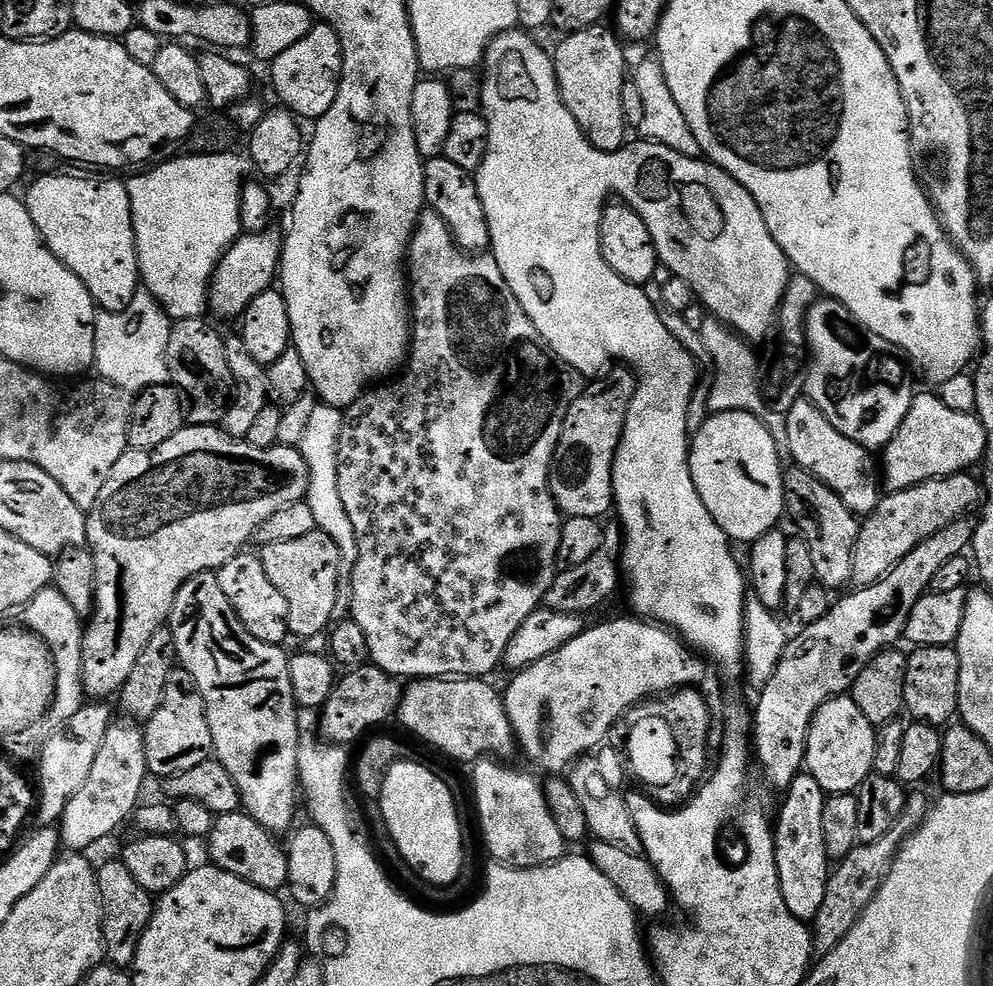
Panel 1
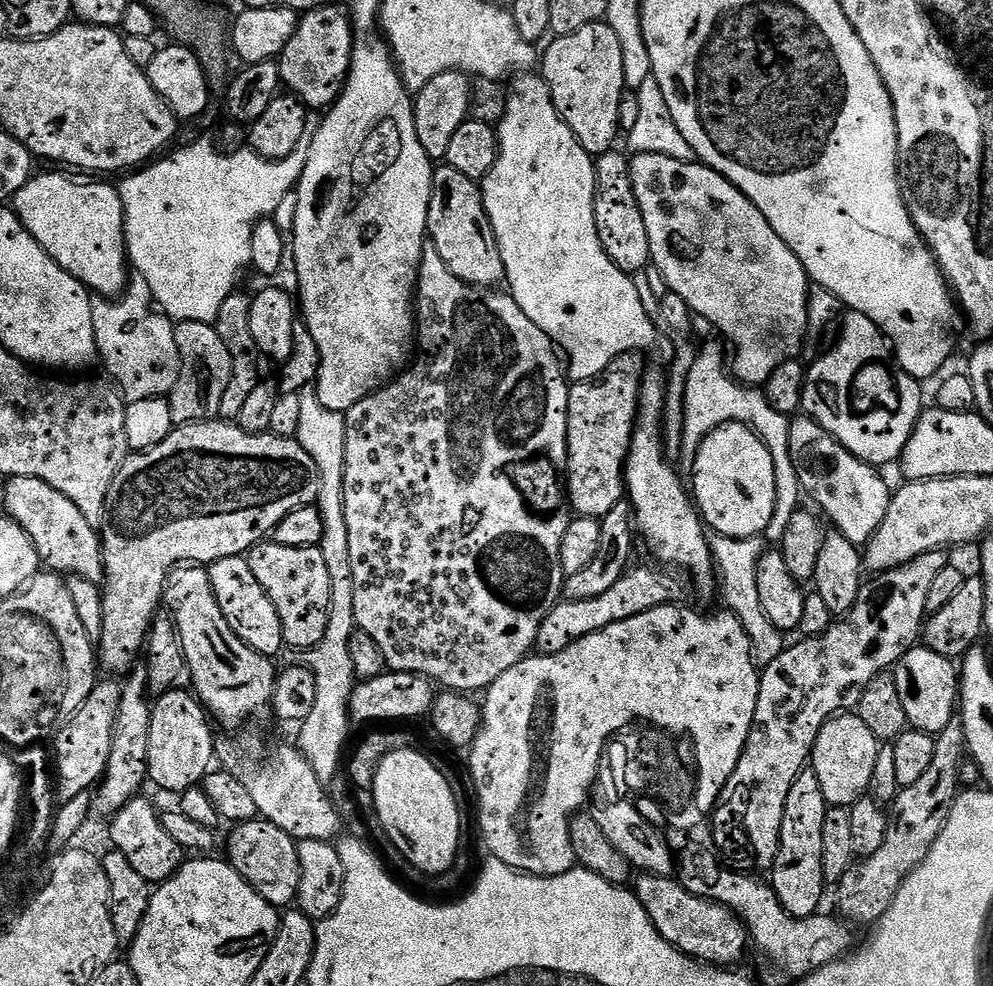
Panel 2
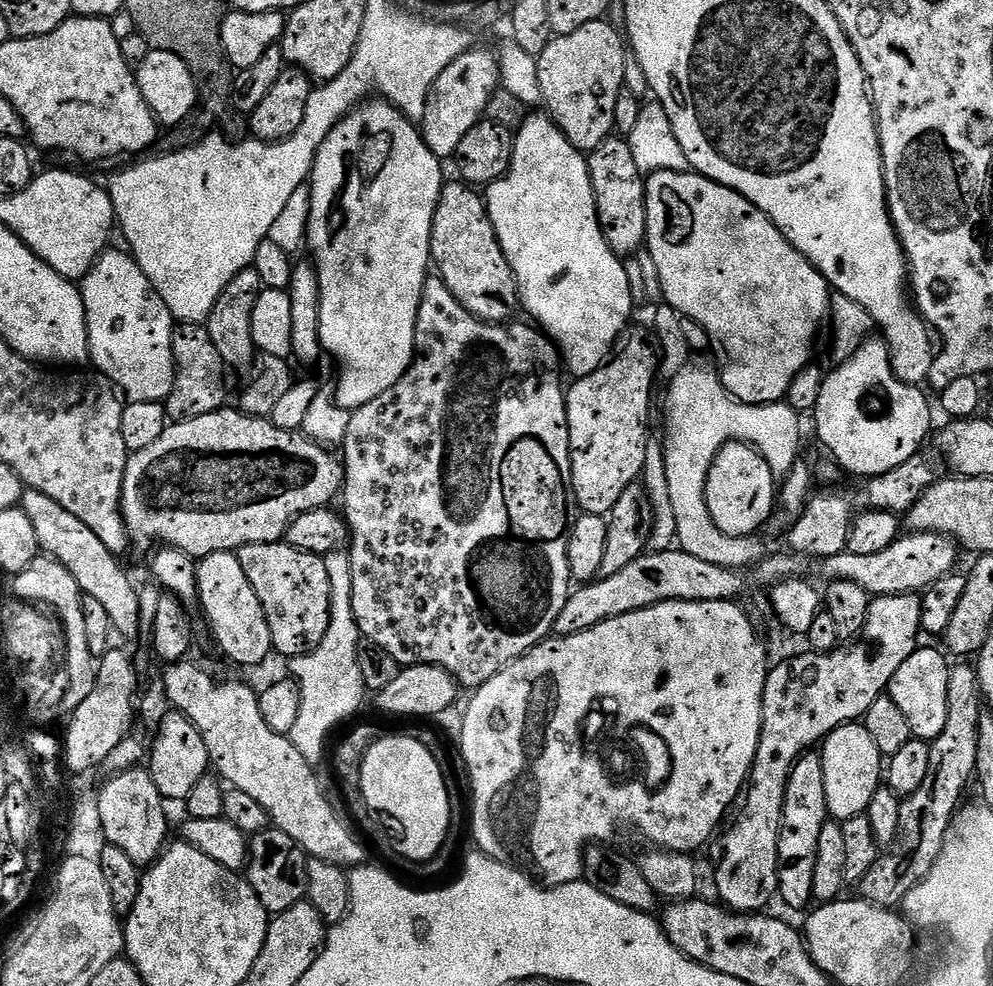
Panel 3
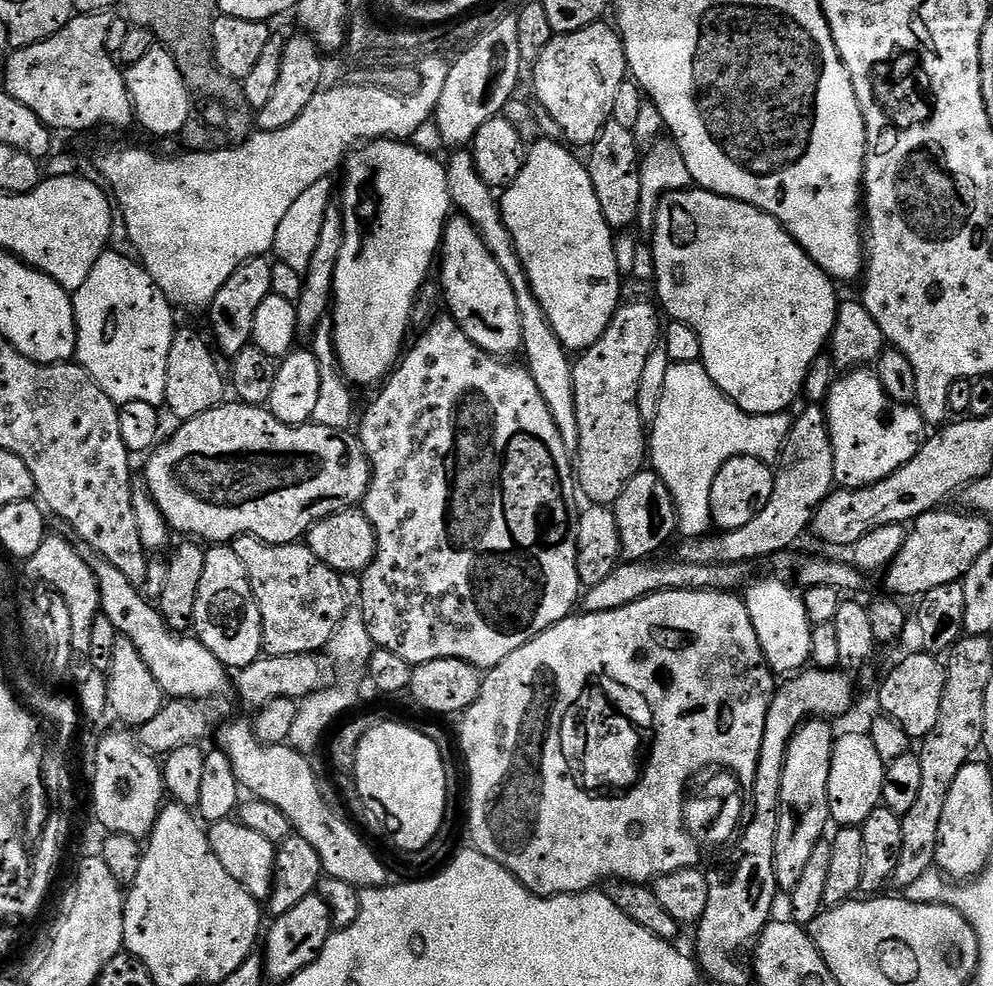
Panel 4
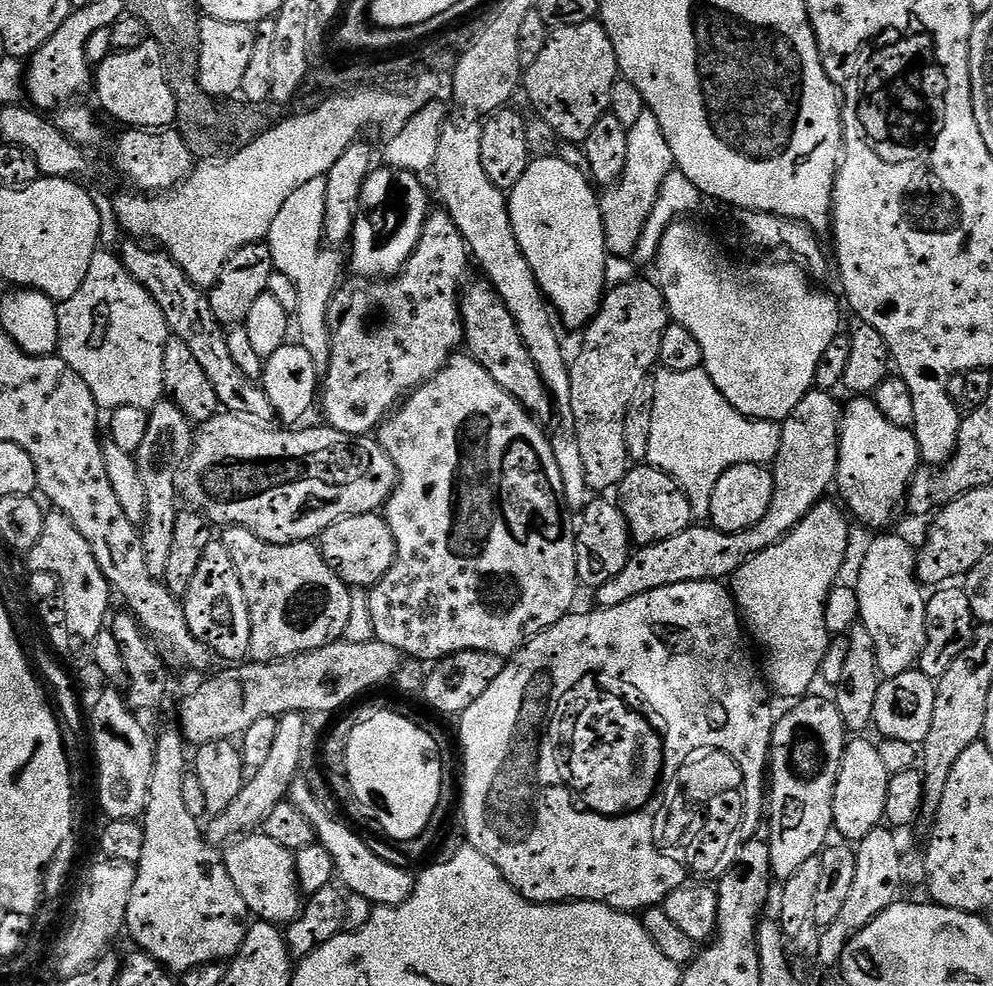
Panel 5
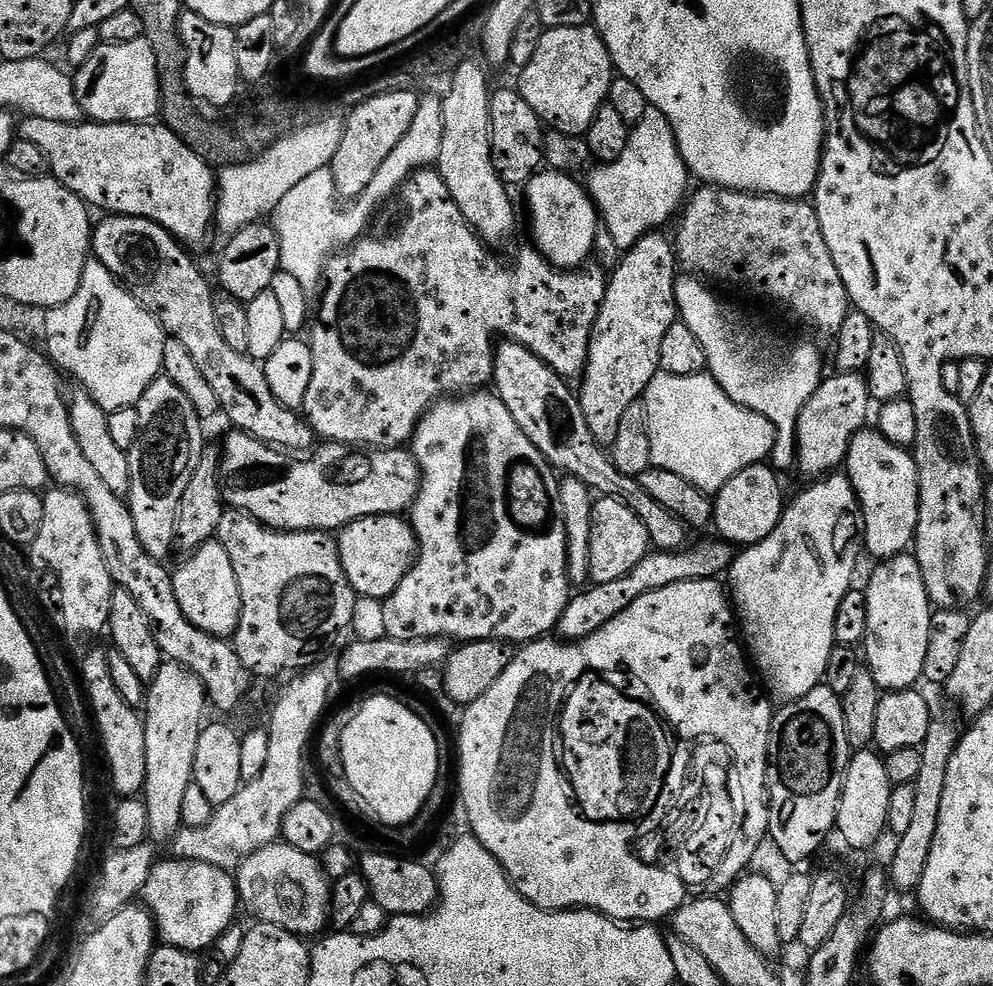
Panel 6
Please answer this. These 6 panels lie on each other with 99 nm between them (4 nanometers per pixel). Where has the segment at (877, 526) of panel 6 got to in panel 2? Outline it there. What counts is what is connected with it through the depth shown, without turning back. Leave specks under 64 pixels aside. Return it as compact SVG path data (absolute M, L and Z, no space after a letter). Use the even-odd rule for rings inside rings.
M848 310L843 313L840 331L828 350L821 360L814 361L808 368L808 377L804 383L803 411L820 423L831 436L838 438L838 442L842 442L842 446L846 446L846 450L850 450L850 454L854 454L862 462L873 466L895 465L904 455L906 442L910 442L920 413L926 408L924 396L920 393L921 381L900 368L884 331L861 312Z

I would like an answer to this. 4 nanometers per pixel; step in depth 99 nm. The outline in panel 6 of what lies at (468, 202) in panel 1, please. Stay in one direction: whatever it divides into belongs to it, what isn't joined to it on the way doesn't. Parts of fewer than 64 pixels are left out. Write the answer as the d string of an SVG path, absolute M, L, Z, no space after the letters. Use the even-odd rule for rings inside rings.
M508 338L494 348L493 389L495 395L510 410L510 418L518 422L522 434L538 446L538 450L557 473L578 478L591 488L597 497L609 496L634 510L642 518L642 526L648 531L649 545L658 552L679 552L687 549L690 529L660 502L654 502L648 491L635 476L624 476L615 468L609 453L590 434L586 426L586 414L582 414L579 395L568 389L569 381L559 376L553 368L543 364L525 344Z

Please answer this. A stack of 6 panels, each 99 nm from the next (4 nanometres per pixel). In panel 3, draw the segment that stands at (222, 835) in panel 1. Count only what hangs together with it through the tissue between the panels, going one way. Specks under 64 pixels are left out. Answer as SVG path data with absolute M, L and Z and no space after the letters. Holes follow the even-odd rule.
M269 827L267 832L260 832L251 837L248 846L246 879L249 886L258 894L262 906L270 914L290 910L290 906L305 903L308 895L308 853L290 838L290 834L280 832L276 827Z

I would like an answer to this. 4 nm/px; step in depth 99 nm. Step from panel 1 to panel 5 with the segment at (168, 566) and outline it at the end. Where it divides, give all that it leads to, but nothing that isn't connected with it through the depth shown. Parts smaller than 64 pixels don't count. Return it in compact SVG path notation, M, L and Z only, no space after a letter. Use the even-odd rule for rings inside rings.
M221 411L214 418L203 421L195 429L191 452L188 453L178 472L178 488L182 493L183 499L185 496L192 503L189 505L193 509L203 511L204 517L206 517L209 524L245 528L253 532L258 538L262 538L271 544L312 542L324 533L326 526L330 526L330 522L338 522L342 518L353 516L354 514L379 513L387 503L393 489L396 488L397 474L394 462L390 458L390 454L386 454L386 450L375 439L348 436L344 432L339 432L327 426L321 426L321 428L304 428L305 426L300 426L295 430L289 430L284 426L279 426L280 428L272 427L276 426L265 426L263 423L249 420L247 416L235 416L233 412Z

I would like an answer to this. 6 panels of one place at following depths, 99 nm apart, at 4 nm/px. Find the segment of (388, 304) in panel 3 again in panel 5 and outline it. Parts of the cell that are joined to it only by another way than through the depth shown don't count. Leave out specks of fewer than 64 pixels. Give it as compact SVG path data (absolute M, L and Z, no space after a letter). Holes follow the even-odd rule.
M373 167L360 195L360 209L352 231L352 268L360 278L387 278L396 275L414 254L428 220L428 192L419 175L395 167Z

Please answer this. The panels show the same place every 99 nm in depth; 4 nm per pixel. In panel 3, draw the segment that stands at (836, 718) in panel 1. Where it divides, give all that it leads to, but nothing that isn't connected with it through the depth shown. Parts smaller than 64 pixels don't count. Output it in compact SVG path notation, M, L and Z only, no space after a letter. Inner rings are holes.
M853 722L838 726L829 736L825 736L822 741L823 748L824 752L821 751L819 757L826 782L826 806L829 817L837 822L843 822L855 816L865 815L870 806L870 798L874 798L874 794L882 787L882 757L878 746L874 746L874 738L870 738L863 723Z

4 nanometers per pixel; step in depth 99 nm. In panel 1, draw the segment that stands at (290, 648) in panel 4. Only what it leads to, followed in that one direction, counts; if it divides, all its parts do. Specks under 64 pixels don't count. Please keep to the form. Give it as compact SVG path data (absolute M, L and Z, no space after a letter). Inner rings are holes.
M317 530L305 534L302 538L294 538L294 542L266 544L259 549L258 555L266 570L266 578L270 578L270 582L274 582L275 588L282 593L282 598L286 598L288 631L293 637L316 636L324 627L327 629L333 623L336 616L336 599L340 593L340 559L338 548L331 541L330 534Z

